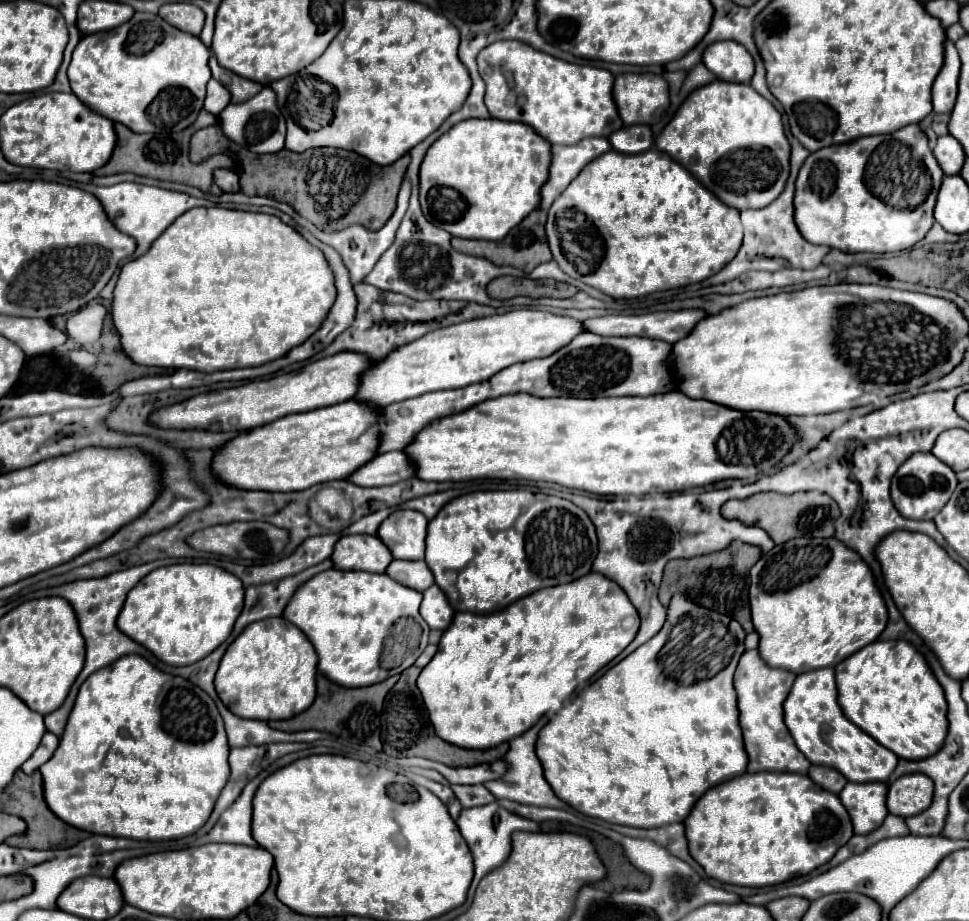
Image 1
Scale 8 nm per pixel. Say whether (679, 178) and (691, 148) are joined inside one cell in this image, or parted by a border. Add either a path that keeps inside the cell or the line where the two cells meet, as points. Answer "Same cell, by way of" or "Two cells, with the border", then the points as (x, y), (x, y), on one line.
Two cells, with the border (654, 148), (673, 158), (690, 174), (693, 174), (694, 178), (698, 179), (698, 182), (701, 182), (724, 204), (739, 211)

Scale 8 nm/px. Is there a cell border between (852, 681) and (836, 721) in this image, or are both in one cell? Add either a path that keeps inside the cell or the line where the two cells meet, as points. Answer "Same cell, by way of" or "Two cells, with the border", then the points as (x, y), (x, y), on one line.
Two cells, with the border (834, 667), (838, 687), (838, 702), (842, 707), (843, 713), (848, 717), (848, 720), (851, 720), (858, 728), (861, 728), (872, 738)

